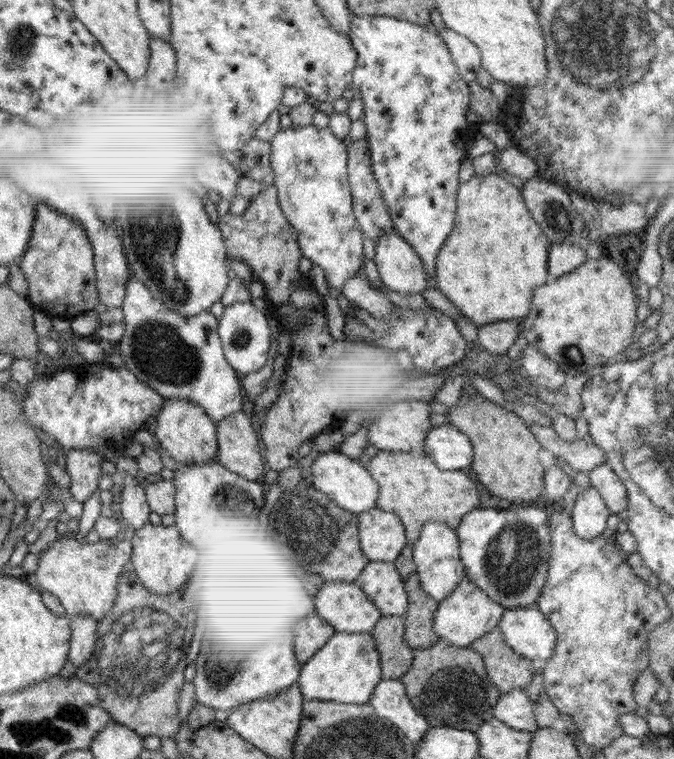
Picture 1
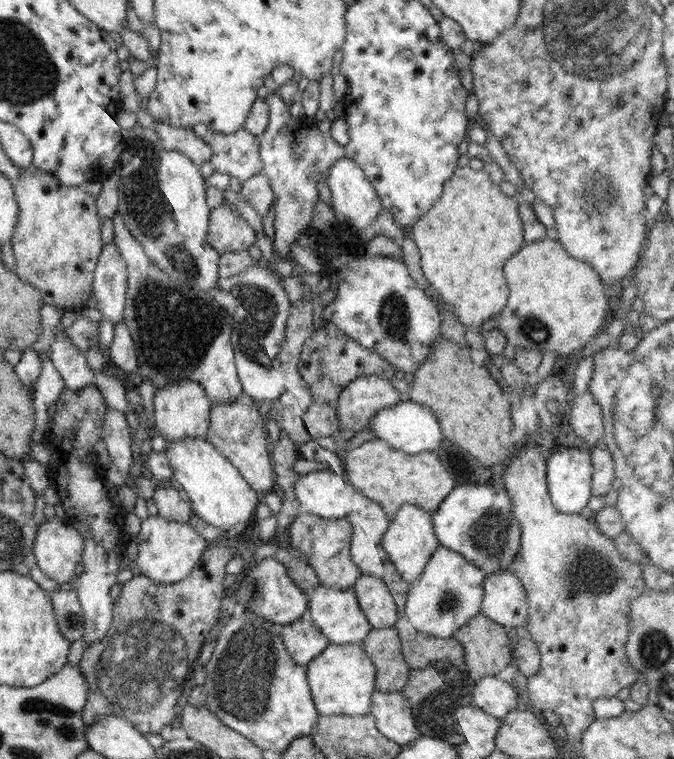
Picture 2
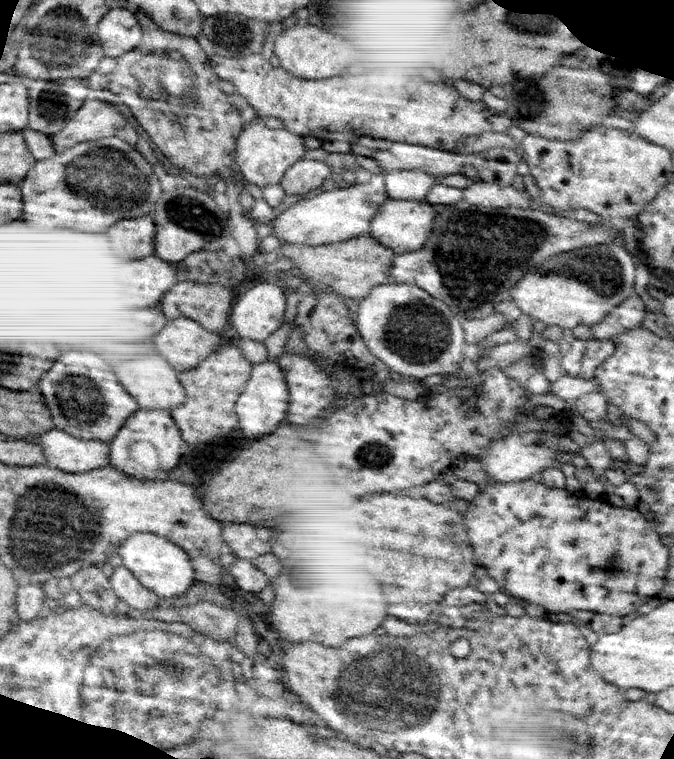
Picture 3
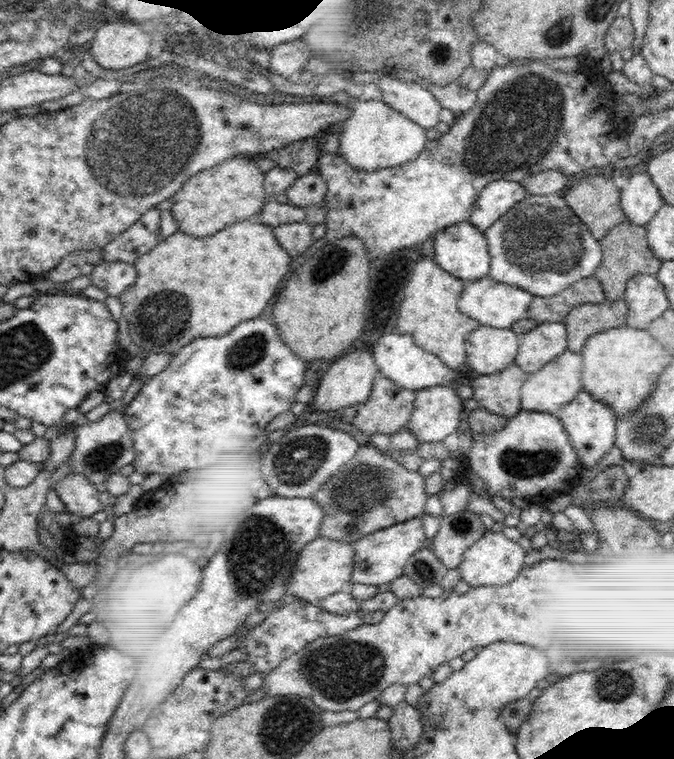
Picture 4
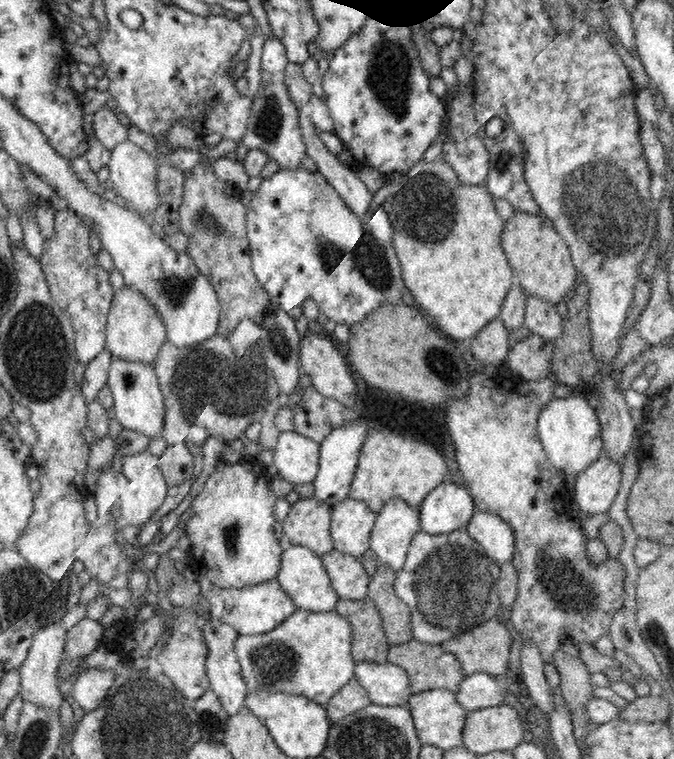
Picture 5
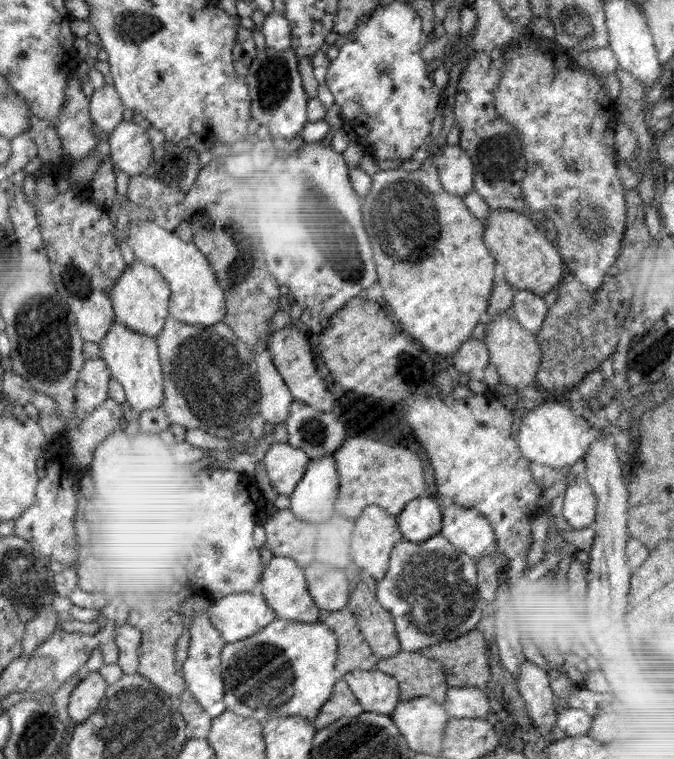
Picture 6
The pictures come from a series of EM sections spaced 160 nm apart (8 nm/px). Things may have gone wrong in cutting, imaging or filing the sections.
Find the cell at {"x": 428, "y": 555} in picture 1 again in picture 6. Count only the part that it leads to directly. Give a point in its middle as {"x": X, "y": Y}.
{"x": 375, "y": 534}

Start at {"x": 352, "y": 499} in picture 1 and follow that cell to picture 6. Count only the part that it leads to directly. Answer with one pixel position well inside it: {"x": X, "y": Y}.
{"x": 285, "y": 464}

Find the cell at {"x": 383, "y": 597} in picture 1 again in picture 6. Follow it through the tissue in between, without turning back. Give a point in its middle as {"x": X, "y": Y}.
{"x": 329, "y": 585}

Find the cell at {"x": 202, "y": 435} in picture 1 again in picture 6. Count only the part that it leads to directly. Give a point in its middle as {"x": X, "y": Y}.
{"x": 141, "y": 298}

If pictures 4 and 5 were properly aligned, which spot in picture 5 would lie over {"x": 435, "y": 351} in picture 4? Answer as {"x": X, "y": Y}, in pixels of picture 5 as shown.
{"x": 363, "y": 469}

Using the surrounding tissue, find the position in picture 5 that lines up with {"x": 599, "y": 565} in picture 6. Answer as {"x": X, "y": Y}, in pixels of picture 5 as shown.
{"x": 610, "y": 554}

